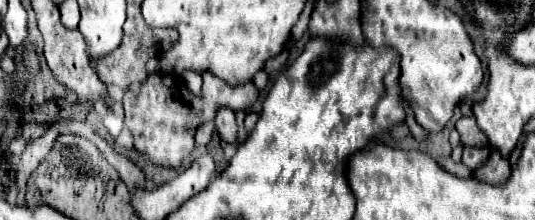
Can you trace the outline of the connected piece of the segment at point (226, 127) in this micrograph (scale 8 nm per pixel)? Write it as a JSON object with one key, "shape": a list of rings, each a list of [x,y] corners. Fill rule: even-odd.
{"shape":[[[218,107],[216,109],[216,117],[214,117],[216,129],[222,135],[224,141],[232,143],[236,139],[236,119],[234,119],[234,111],[230,107]]]}

